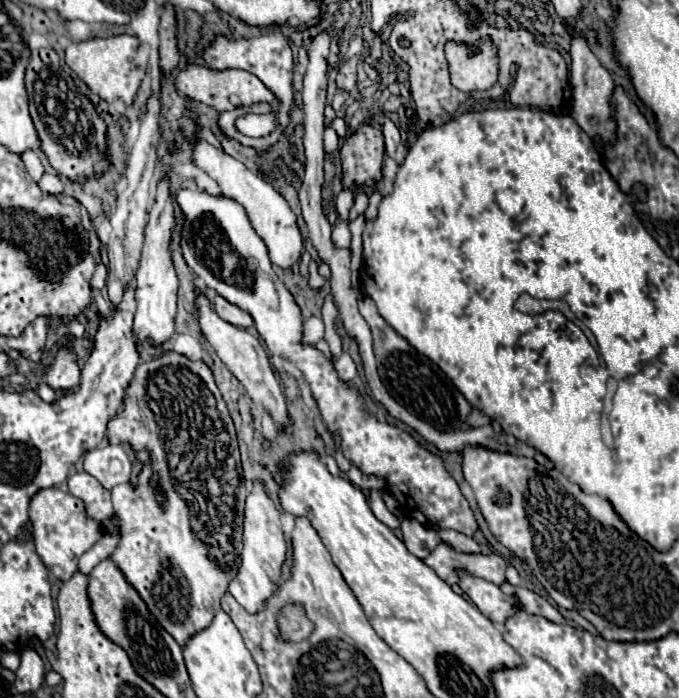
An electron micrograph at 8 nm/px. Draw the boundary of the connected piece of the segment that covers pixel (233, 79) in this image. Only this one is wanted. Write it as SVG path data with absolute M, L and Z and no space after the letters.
M187 64L185 68L181 68L175 76L175 88L191 100L199 100L215 110L233 110L237 106L251 106L255 102L267 102L269 98L273 98L273 92L247 70L211 70L203 64Z

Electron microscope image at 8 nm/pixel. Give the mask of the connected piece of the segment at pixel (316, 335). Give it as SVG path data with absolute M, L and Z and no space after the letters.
M311 316L303 322L303 342L315 346L323 338L323 320L317 316Z

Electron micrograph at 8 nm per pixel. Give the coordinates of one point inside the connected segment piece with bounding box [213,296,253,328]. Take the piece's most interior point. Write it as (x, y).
(227, 311)

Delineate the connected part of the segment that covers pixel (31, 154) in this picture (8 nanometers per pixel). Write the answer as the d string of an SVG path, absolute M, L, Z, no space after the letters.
M27 150L27 152L21 154L21 160L25 162L25 168L27 168L29 176L37 182L41 178L41 174L43 174L43 164L41 164L37 152L35 150Z

